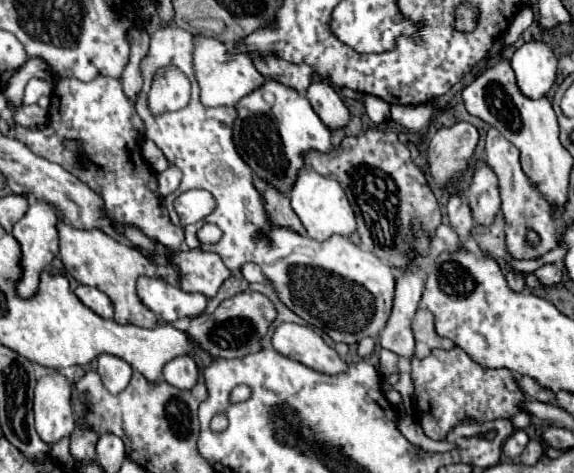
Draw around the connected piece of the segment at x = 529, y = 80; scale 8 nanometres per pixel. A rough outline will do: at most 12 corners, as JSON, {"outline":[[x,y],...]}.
{"outline":[[547,41],[523,43],[511,67],[523,95],[549,93],[557,57]]}

